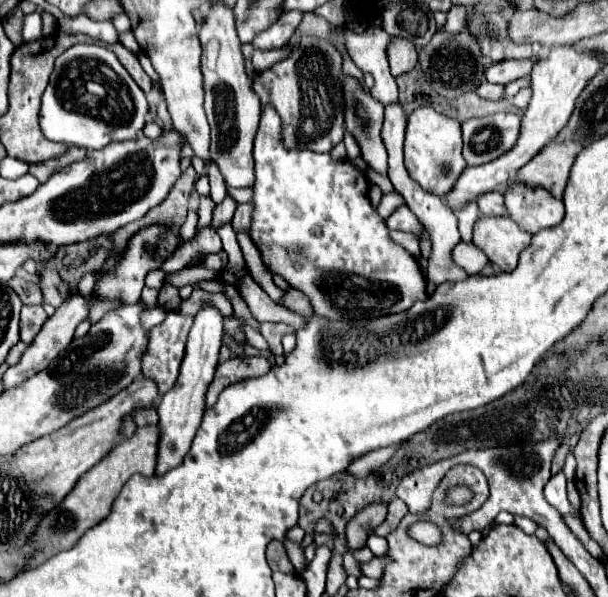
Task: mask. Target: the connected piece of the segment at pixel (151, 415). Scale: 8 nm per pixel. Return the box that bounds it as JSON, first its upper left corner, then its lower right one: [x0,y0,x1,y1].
[135,407,157,427]

